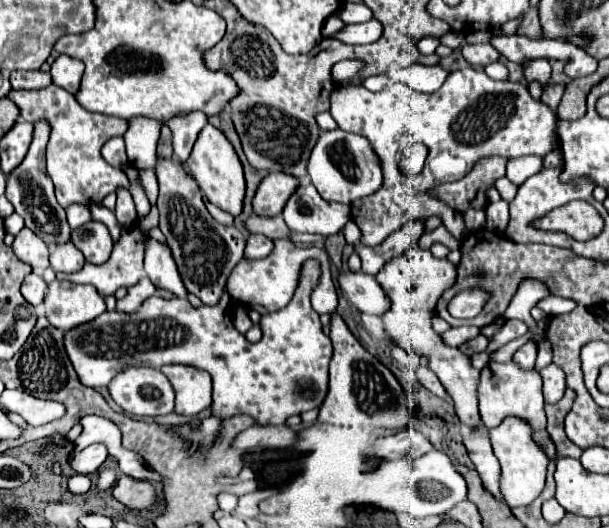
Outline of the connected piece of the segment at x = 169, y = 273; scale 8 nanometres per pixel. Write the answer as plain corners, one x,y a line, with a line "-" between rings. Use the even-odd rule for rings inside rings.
152,240
146,246
144,270
146,270
146,276
152,280
152,284
156,288
168,290
176,298
186,298
188,296
188,290
186,290
178,270
174,270
174,258
172,258
168,246

